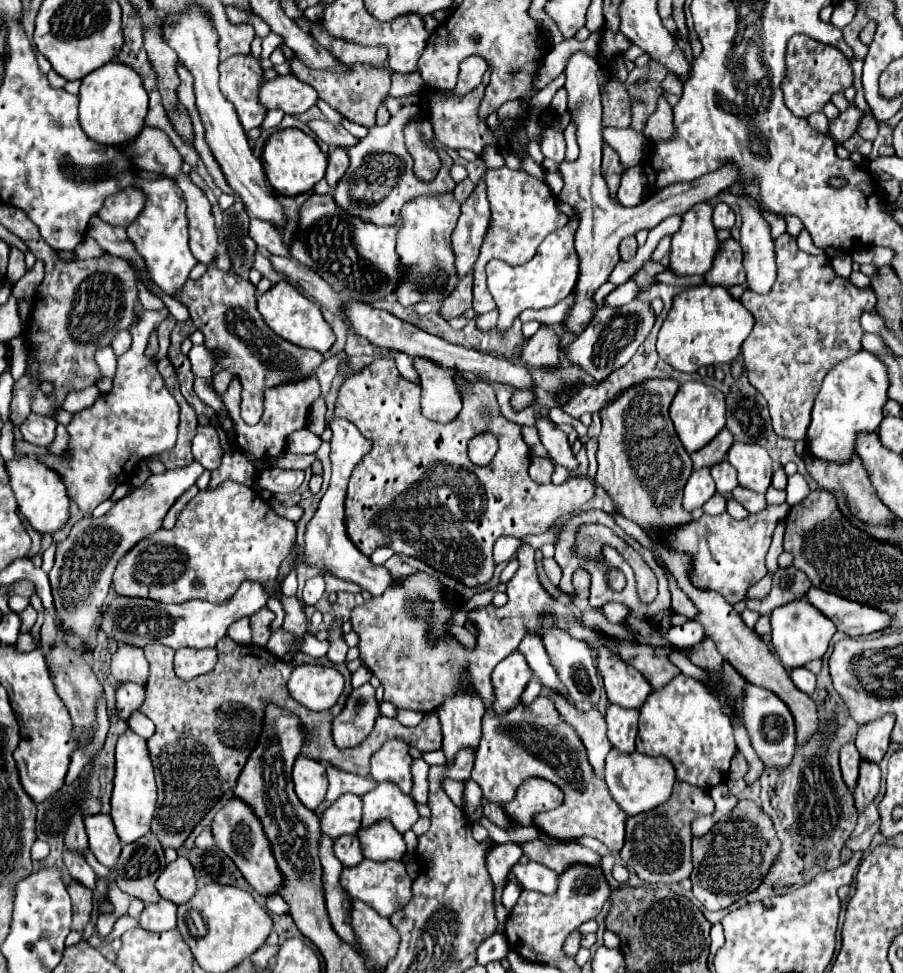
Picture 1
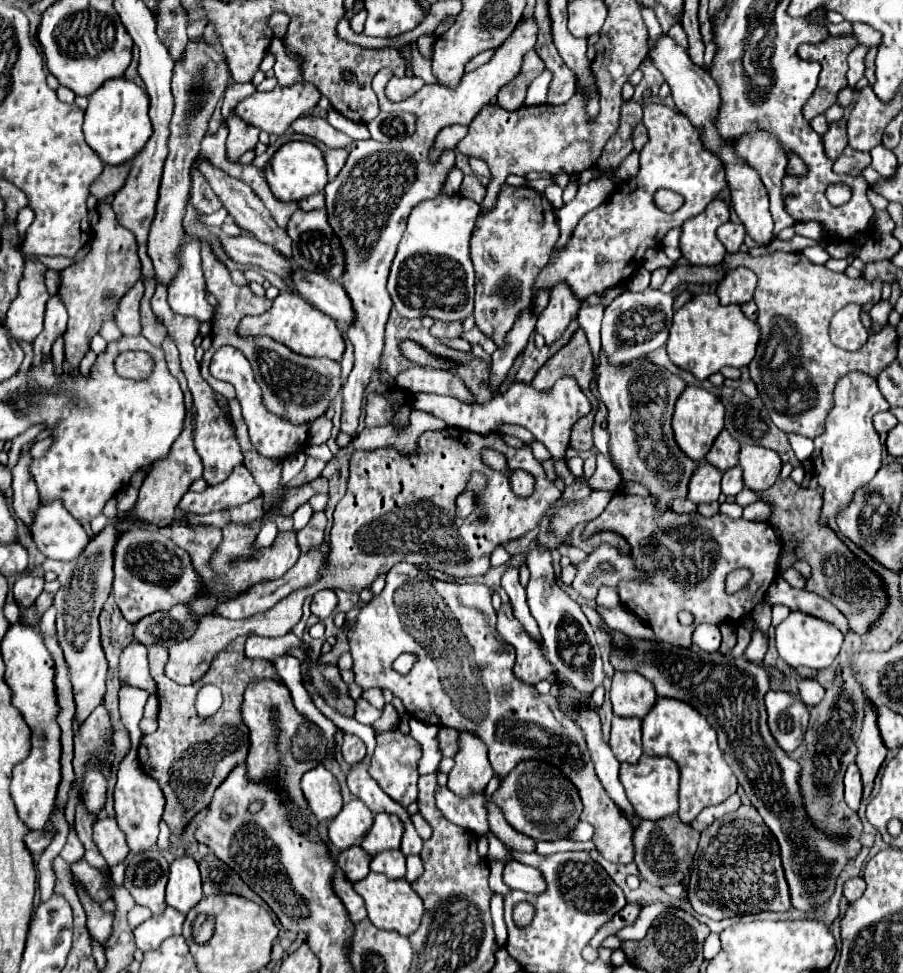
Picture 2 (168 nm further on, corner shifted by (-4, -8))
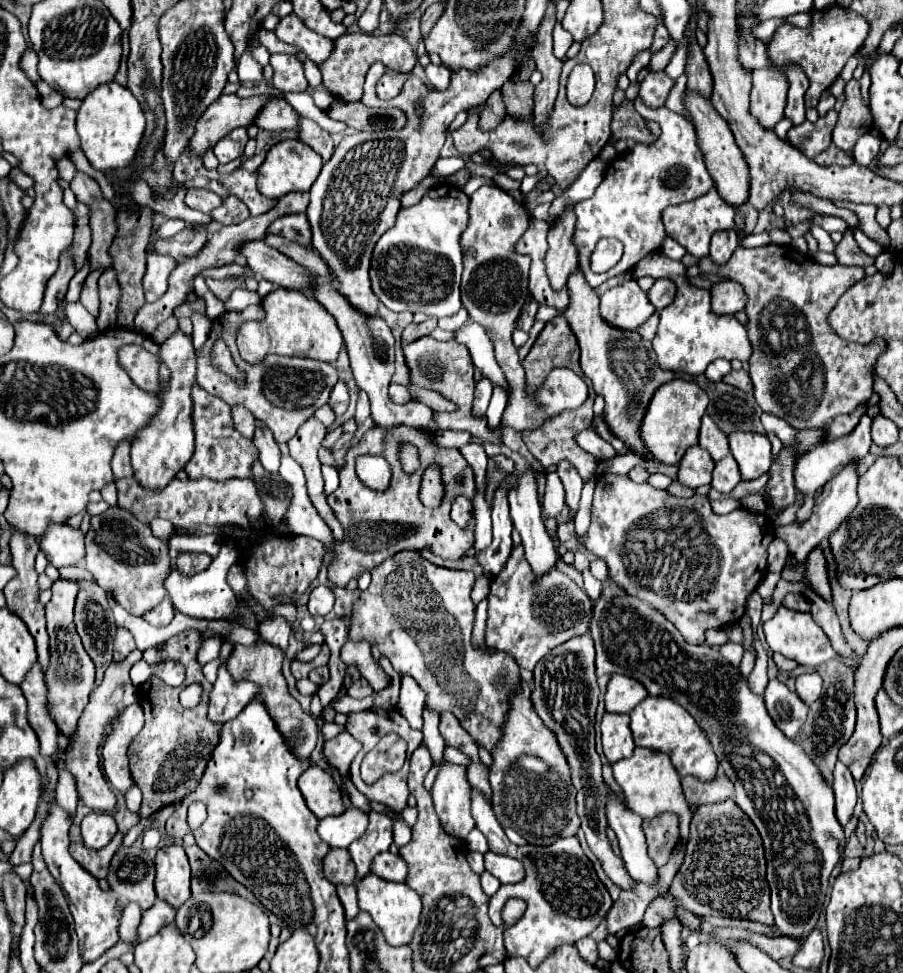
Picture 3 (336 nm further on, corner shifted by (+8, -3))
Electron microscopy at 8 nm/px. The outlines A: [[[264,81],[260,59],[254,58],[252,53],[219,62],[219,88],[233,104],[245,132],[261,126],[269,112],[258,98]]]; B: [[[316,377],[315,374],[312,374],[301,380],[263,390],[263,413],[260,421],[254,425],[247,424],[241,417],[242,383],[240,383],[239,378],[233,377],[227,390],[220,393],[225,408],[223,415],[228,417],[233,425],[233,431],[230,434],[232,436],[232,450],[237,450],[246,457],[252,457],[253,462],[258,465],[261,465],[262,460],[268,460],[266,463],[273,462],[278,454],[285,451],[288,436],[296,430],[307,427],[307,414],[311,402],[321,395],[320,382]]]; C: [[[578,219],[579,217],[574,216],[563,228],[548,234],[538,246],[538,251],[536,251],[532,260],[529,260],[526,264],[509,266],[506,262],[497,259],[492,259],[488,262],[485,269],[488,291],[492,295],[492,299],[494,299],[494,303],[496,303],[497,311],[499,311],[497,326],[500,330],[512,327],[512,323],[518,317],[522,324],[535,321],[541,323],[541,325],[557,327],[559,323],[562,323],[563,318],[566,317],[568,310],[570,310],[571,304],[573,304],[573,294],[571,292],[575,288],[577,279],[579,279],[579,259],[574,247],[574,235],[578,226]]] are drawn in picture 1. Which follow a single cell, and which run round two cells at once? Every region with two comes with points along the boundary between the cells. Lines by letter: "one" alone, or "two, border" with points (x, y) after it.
A: one
B: one
C: two, border (571, 293), (553, 305), (539, 309), (527, 308), (519, 317)

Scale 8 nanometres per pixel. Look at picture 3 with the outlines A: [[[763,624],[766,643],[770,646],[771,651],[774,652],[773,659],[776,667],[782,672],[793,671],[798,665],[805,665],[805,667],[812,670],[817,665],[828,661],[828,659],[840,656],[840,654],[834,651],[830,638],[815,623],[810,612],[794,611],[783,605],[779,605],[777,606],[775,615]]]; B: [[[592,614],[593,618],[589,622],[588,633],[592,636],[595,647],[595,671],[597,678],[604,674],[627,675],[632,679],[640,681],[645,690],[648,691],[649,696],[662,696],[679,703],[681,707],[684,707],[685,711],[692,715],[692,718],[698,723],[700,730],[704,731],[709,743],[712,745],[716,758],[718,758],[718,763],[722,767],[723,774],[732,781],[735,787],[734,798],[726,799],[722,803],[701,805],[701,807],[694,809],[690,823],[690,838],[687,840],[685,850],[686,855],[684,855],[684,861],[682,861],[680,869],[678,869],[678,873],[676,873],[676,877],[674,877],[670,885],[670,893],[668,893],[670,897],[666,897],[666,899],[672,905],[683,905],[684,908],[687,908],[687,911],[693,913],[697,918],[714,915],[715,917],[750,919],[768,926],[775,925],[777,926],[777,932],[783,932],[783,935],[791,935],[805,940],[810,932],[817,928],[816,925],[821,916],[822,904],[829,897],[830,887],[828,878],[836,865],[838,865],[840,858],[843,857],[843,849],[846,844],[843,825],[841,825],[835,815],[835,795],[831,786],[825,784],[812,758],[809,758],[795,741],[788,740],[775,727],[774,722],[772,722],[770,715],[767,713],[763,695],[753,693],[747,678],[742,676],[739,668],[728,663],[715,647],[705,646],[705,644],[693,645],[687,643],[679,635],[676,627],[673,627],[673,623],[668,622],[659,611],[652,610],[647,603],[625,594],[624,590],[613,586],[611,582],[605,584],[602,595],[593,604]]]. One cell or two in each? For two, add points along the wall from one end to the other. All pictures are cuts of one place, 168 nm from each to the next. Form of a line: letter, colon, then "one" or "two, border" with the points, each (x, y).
A: two, border (774, 653), (780, 652), (798, 664)
B: two, border (732, 798), (760, 835), (774, 924)

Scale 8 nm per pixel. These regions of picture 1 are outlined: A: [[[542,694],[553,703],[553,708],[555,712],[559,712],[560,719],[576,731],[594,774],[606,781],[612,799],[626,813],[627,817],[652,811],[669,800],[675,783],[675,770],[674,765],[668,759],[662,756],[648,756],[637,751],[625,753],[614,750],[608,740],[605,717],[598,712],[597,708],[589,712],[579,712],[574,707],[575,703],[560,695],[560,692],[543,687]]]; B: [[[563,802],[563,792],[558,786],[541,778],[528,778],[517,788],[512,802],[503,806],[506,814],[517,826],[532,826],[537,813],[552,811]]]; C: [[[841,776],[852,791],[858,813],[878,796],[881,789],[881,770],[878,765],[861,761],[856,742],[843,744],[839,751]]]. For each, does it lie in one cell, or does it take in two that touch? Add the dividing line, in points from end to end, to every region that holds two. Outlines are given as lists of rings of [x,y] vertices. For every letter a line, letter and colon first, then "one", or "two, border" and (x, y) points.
A: two, border (613, 750), (604, 759), (602, 777)
B: one
C: two, border (861, 761), (857, 779), (852, 790)

